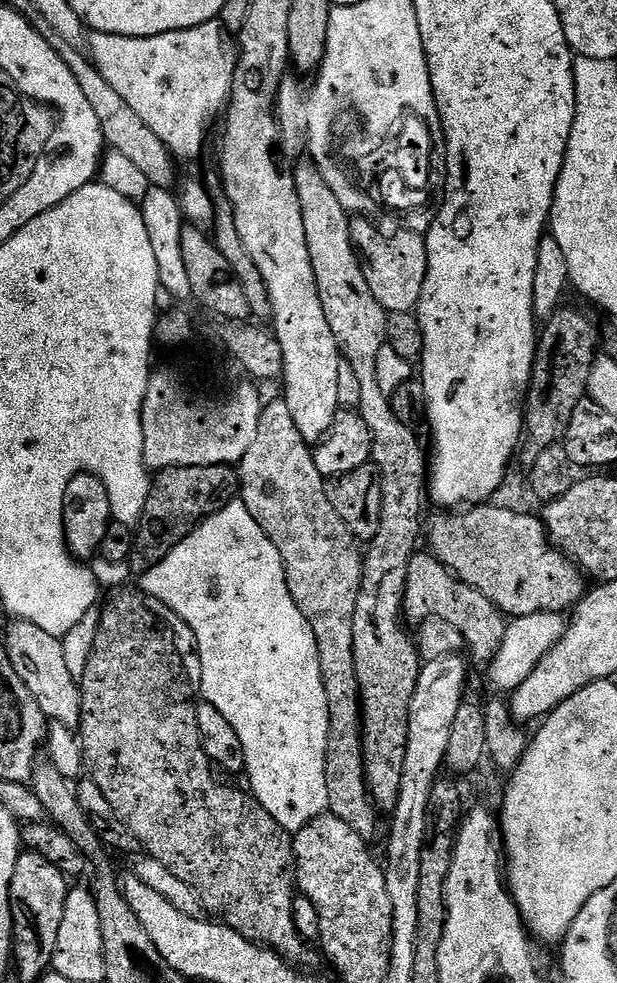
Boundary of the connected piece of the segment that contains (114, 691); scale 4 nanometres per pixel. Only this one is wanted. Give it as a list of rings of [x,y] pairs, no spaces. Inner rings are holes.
[[[136,586],[124,588],[117,596],[110,597],[108,605],[99,609],[99,614],[100,625],[96,628],[96,637],[86,666],[86,674],[78,682],[82,694],[82,714],[80,715],[78,735],[80,746],[84,749],[84,766],[87,775],[100,787],[102,794],[106,794],[110,806],[114,806],[114,814],[118,814],[118,818],[122,818],[122,822],[126,822],[126,826],[130,826],[130,834],[134,834],[134,838],[138,838],[141,849],[158,862],[162,862],[162,866],[166,866],[166,870],[170,870],[170,874],[174,874],[174,878],[182,878],[182,882],[195,888],[196,893],[200,895],[200,902],[205,913],[213,912],[213,914],[208,914],[215,917],[219,923],[227,924],[238,934],[242,934],[242,938],[253,940],[255,944],[262,944],[264,947],[272,949],[273,952],[277,952],[293,965],[314,963],[317,953],[315,951],[312,953],[308,949],[311,947],[300,937],[294,926],[292,900],[298,895],[298,885],[296,883],[296,849],[293,833],[278,826],[278,822],[274,822],[274,818],[270,818],[270,814],[266,814],[266,810],[257,802],[255,796],[247,791],[244,793],[239,792],[236,788],[227,788],[226,785],[219,784],[212,777],[214,765],[209,760],[208,755],[204,753],[204,747],[200,741],[198,718],[196,717],[197,700],[200,696],[200,683],[202,682],[202,662],[200,661],[198,642],[194,638],[194,630],[190,630],[190,626],[186,626],[186,622],[178,614],[174,614],[174,610],[170,610],[170,606],[166,606],[161,600],[146,594]]]

